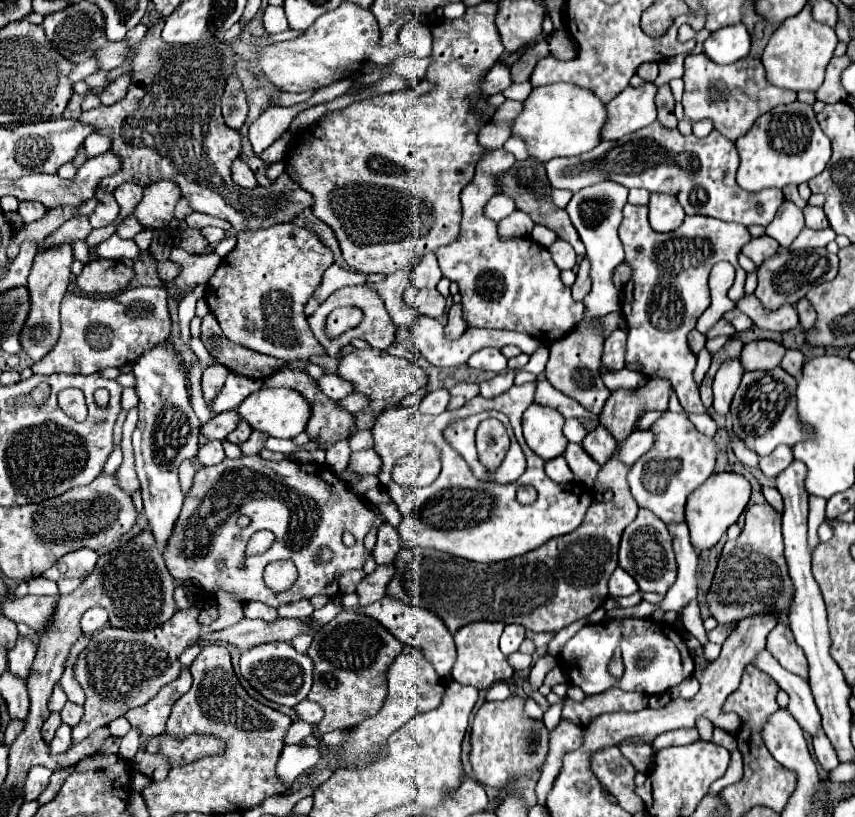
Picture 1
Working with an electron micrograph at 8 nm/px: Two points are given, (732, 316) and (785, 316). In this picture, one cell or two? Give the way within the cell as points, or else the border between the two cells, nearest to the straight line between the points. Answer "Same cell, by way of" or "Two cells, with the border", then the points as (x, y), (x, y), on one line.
Two cells, with the border (737, 308), (740, 308), (742, 313), (745, 313), (754, 321), (754, 326)

